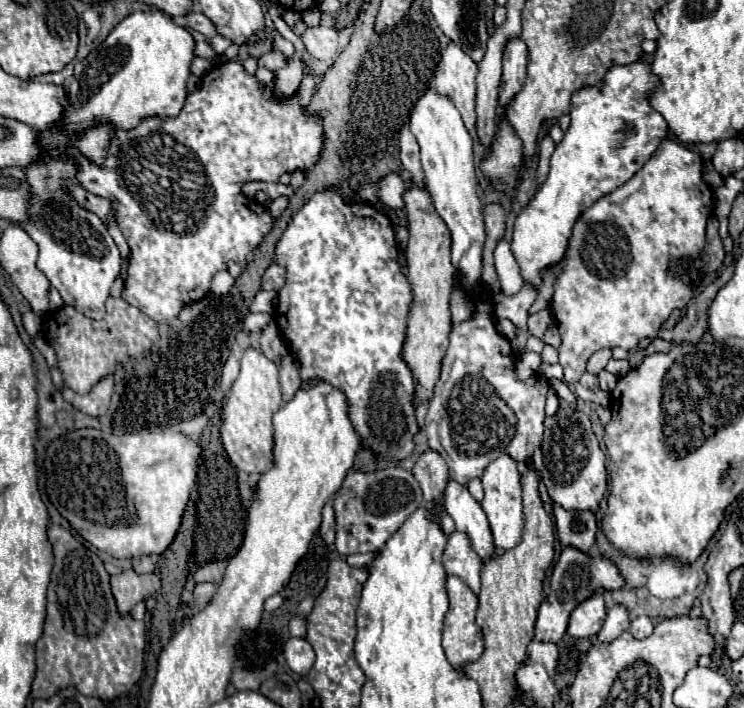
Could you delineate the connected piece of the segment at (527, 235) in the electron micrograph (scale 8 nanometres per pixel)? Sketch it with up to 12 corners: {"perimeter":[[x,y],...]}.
{"perimeter":[[643,56],[571,98],[547,180],[515,220],[521,276],[563,258],[581,210],[669,134]]}

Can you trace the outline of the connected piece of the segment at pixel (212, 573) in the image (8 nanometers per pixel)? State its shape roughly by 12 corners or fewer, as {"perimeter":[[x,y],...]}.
{"perimeter":[[209,562],[193,574],[195,584],[219,586],[225,562]]}

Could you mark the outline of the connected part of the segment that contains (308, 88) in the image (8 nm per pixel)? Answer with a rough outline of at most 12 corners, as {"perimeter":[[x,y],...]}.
{"perimeter":[[305,76],[297,90],[300,104],[307,107],[317,87]]}

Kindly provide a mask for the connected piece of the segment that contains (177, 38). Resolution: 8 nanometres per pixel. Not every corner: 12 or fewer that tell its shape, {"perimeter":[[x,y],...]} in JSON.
{"perimeter":[[135,12],[75,64],[65,130],[177,116],[195,40]]}

